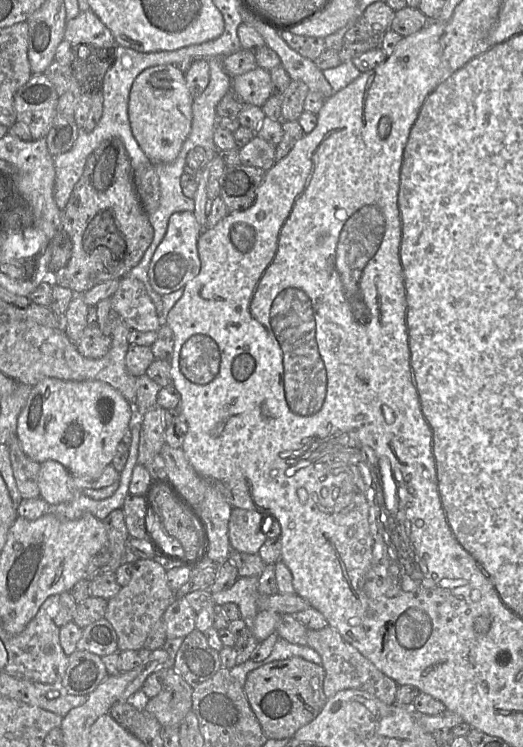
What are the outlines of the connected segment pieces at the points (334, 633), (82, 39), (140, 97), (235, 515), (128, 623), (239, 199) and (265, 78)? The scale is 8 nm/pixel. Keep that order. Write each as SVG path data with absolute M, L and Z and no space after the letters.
M328 625L320 630L308 629L307 646L314 649L322 658L321 666L325 670L323 692L327 699L341 690L357 689L370 693L385 704L395 703L398 688L395 681L383 674L355 647L346 642L336 629Z
M91 10L80 12L67 21L64 39L71 45L116 46L112 32Z
M176 65L146 68L134 80L128 104L130 125L141 149L152 163L171 163L178 156L191 131L193 100L185 74Z
M233 508L229 520L231 547L243 553L259 553L267 539L262 532L263 518L264 515L259 511Z
M154 558L137 559L132 564L132 576L127 585L108 600L105 618L113 626L118 638L118 651L144 648L154 624L163 617L173 602L175 592L168 585L166 570Z
M243 164L225 166L220 177L219 197L225 203L228 213L250 208L256 200L256 190L262 182L265 171Z
M257 66L244 74L234 76L231 89L245 105L262 107L273 94L270 72Z

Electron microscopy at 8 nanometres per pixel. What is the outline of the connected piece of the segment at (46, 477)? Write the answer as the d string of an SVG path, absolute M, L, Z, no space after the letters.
M55 460L42 462L38 473L40 498L49 505L71 501L75 493L82 493L70 488L71 477L70 472L61 463Z

